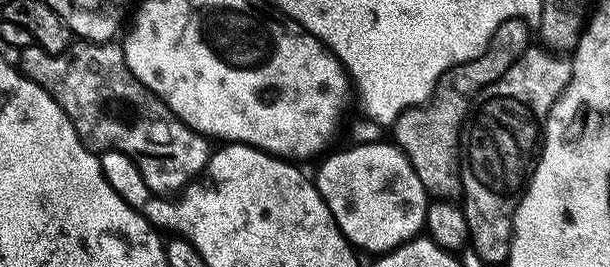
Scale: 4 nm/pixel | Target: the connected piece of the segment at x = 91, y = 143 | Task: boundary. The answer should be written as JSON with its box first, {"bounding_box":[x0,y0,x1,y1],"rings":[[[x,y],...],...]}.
{"bounding_box":[18,41,209,197],"rings":[[[76,41],[55,55],[33,45],[21,50],[18,67],[27,79],[50,93],[66,117],[70,117],[85,147],[97,153],[126,155],[135,166],[137,163],[153,196],[168,197],[179,192],[208,164],[209,140],[190,130],[155,93],[134,77],[130,65],[126,65],[123,46],[112,41]]]}

